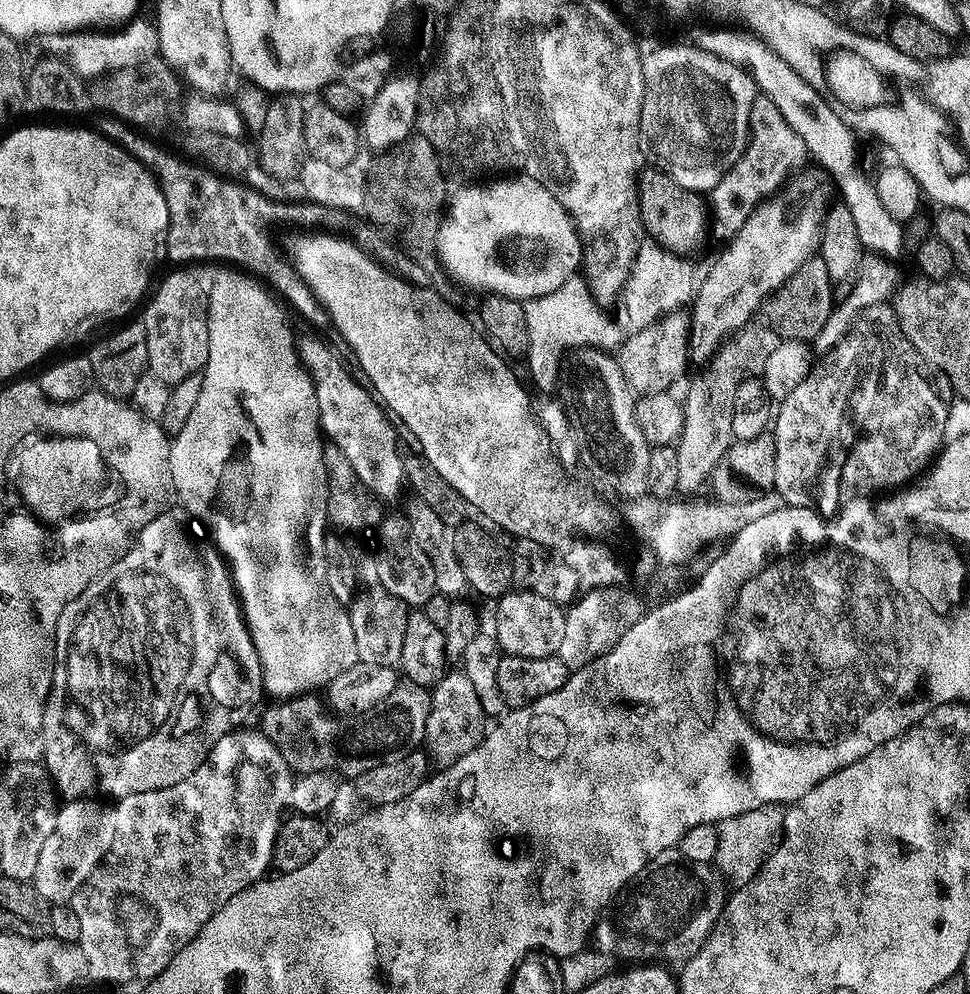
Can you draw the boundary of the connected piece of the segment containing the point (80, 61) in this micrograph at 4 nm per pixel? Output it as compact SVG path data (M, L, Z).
M142 16L127 21L119 31L111 30L85 30L81 33L62 32L56 34L44 34L37 37L37 44L47 55L58 55L68 64L81 78L90 80L92 76L105 75L114 69L122 69L128 65L137 63L150 53L159 51L160 38L155 25Z

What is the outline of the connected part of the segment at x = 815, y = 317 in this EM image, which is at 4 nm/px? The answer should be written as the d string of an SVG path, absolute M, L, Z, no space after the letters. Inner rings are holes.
M814 254L776 292L772 293L755 314L731 337L716 349L715 354L706 361L700 372L700 377L688 388L688 397L683 397L684 429L678 443L675 445L678 454L678 482L676 492L680 494L696 494L700 487L709 483L713 470L718 462L726 454L726 450L734 442L732 427L734 426L734 393L742 382L759 377L766 366L766 358L782 346L782 342L791 340L811 341L812 337L822 330L826 318L832 312L834 299L832 300L834 285L830 274L826 274L826 262L818 254Z

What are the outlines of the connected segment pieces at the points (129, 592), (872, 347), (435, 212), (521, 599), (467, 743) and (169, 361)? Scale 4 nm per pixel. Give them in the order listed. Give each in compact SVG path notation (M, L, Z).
M180 506L169 507L167 512L162 513L158 518L154 518L154 522L150 522L146 527L141 530L140 535L137 536L135 544L128 549L128 553L121 558L118 562L114 562L114 566L107 568L95 582L90 586L86 586L86 590L82 590L82 594L78 598L74 598L74 602L70 602L66 606L66 610L62 610L62 618L60 619L60 628L72 628L72 633L68 636L68 641L63 641L62 646L57 647L56 650L56 663L52 669L52 689L48 695L48 701L44 707L44 759L42 761L45 768L52 776L52 782L56 786L57 793L65 801L70 800L83 800L85 798L92 798L99 794L101 797L112 796L113 801L126 798L130 794L142 794L146 790L162 790L166 786L174 786L178 782L182 782L186 778L190 778L190 774L194 774L194 770L198 770L198 766L202 766L202 762L210 754L210 750L218 742L218 738L222 738L228 732L235 732L241 727L240 724L252 712L252 707L259 702L260 696L264 692L264 675L262 674L262 666L258 654L252 650L248 652L248 676L240 669L240 640L236 637L236 632L243 633L246 625L244 623L244 614L240 610L239 599L232 586L232 577L229 569L226 567L226 561L223 556L215 547L209 546L200 535L205 535L206 529L191 512L185 510Z
M887 303L875 304L867 308L865 312L860 313L856 317L855 324L849 328L847 334L840 339L838 344L829 352L823 353L817 360L820 361L817 364L815 361L809 367L808 376L805 380L798 386L794 386L794 390L786 399L779 401L778 407L775 409L774 427L770 432L772 441L776 444L772 486L775 495L779 496L785 505L793 508L811 508L818 510L821 516L831 518L844 505L850 504L854 500L872 498L880 494L875 494L875 492L880 492L883 488L896 490L915 481L929 467L930 461L941 451L942 445L945 443L946 414L948 413L949 401L940 397L940 392L936 389L935 382L932 381L933 369L924 363L924 359L918 354L918 350L914 350L914 346L908 341L906 334L902 334L900 323L896 320L896 311Z
M412 134L375 158L377 160L373 162L372 169L369 167L366 172L367 219L415 260L428 262L436 256L436 235L440 232L442 213L450 192L450 188L444 185L441 157L436 155L434 146L430 146L425 136Z
M509 590L495 601L496 629L494 635L500 643L501 653L522 658L546 658L557 655L565 635L565 609L542 598L534 590Z
M462 670L445 671L444 677L431 689L431 693L432 709L430 718L426 718L424 744L431 763L437 769L449 768L458 762L458 758L466 758L470 750L480 745L486 731L486 717L478 702L478 694L474 694L474 685Z
M176 270L172 272L156 288L152 297L147 297L148 305L144 308L142 323L146 326L146 354L148 355L147 371L153 372L165 386L182 382L182 378L197 375L208 363L210 354L210 330L208 329L208 298L205 285L200 285L200 280L192 270Z

